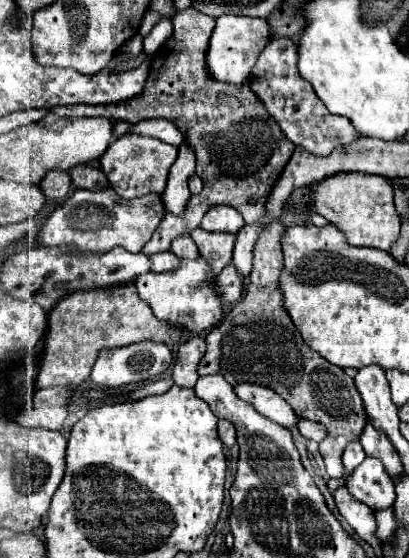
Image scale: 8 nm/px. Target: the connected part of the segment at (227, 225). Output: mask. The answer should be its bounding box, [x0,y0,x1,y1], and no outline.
[200,206,244,234]

